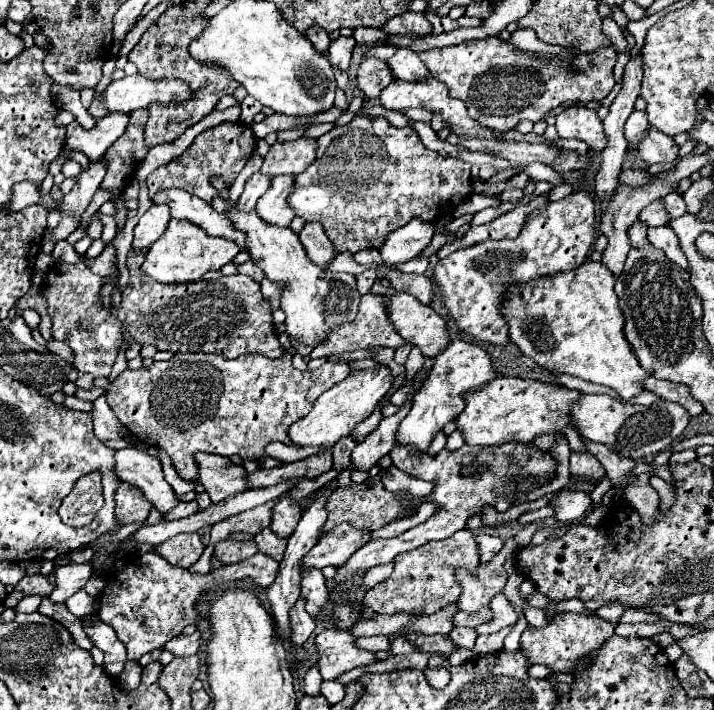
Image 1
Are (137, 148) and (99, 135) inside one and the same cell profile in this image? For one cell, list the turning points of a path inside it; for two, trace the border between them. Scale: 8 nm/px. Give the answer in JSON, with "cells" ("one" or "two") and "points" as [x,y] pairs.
{"cells":"two","points":[[102,160],[102,156],[105,154],[105,151],[107,151],[107,149],[125,132],[125,129],[128,125],[128,114]]}

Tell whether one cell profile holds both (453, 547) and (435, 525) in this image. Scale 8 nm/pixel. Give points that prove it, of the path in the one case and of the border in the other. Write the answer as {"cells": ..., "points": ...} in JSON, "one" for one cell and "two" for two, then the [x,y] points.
{"cells":"two","points":[[394,561],[397,555],[401,553],[406,553],[429,541],[445,540],[451,535],[456,534],[457,531],[466,529]]}

